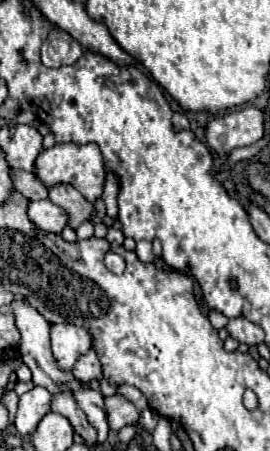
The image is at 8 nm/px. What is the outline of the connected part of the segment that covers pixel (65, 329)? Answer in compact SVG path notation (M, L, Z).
M51 324L51 350L61 370L71 370L75 360L91 348L91 334L73 324Z

